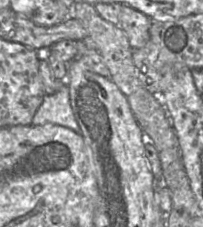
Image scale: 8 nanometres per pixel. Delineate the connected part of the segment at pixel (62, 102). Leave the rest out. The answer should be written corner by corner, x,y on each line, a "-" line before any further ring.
61,81
61,87
56,93
52,95
45,94
43,102
32,121
33,125
47,123
64,126
77,134
81,134
81,129
71,108
69,89
64,81

